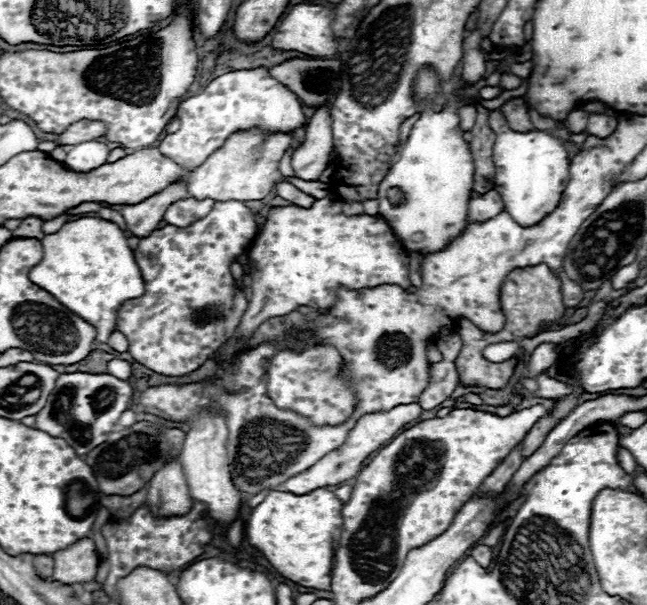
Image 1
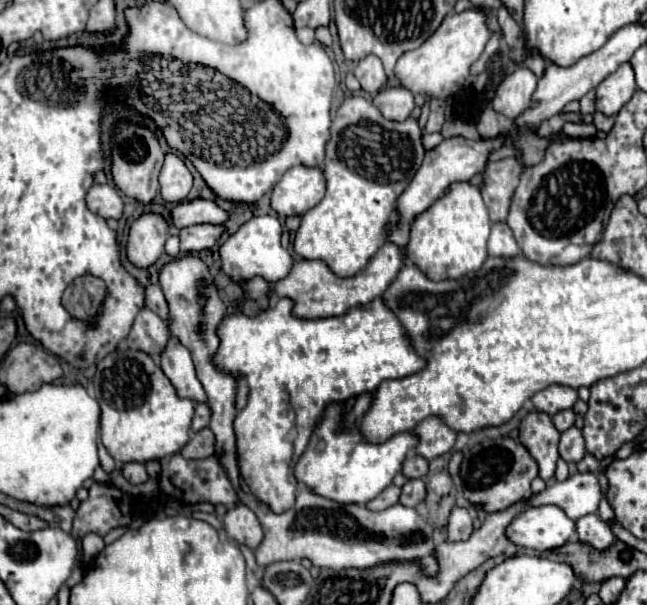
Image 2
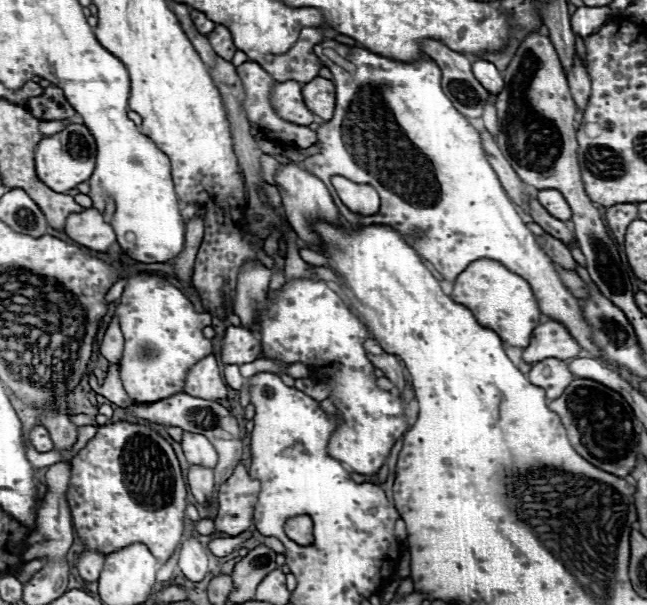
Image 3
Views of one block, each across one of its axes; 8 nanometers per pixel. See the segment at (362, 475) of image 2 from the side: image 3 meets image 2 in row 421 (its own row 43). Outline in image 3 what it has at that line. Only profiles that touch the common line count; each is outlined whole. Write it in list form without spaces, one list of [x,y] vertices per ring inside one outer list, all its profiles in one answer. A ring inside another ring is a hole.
[[[324,40],[314,48],[318,58],[328,66],[334,74],[336,84],[336,110],[332,120],[322,124],[318,132],[316,146],[320,148],[318,154],[304,158],[304,168],[318,176],[328,188],[332,176],[344,176],[356,184],[368,184],[374,186],[374,190],[380,194],[380,210],[372,216],[360,216],[340,202],[338,194],[330,188],[330,194],[340,210],[340,214],[348,220],[352,228],[358,228],[358,224],[386,224],[406,236],[406,244],[410,244],[418,256],[432,262],[434,268],[444,276],[444,280],[452,282],[462,268],[466,268],[470,262],[480,258],[490,258],[500,264],[504,264],[508,270],[520,274],[528,280],[528,284],[534,290],[534,296],[538,300],[538,308],[542,314],[550,316],[552,320],[566,326],[566,330],[574,336],[574,340],[580,344],[582,350],[590,352],[594,358],[600,356],[598,346],[592,340],[592,328],[586,324],[580,300],[572,296],[572,292],[562,284],[554,262],[546,256],[546,252],[536,242],[536,236],[528,230],[528,226],[518,216],[514,204],[510,202],[508,194],[504,192],[502,184],[498,182],[496,172],[488,164],[486,152],[482,148],[480,134],[474,130],[474,126],[468,122],[466,116],[462,116],[446,98],[442,92],[440,80],[442,72],[430,58],[420,58],[416,62],[398,62],[384,56],[378,56],[370,50],[356,48],[356,46],[344,46],[334,40]],[[334,50],[340,56],[344,56],[348,62],[356,66],[354,74],[332,62],[324,52]],[[414,228],[420,228],[424,238],[414,238]]]

